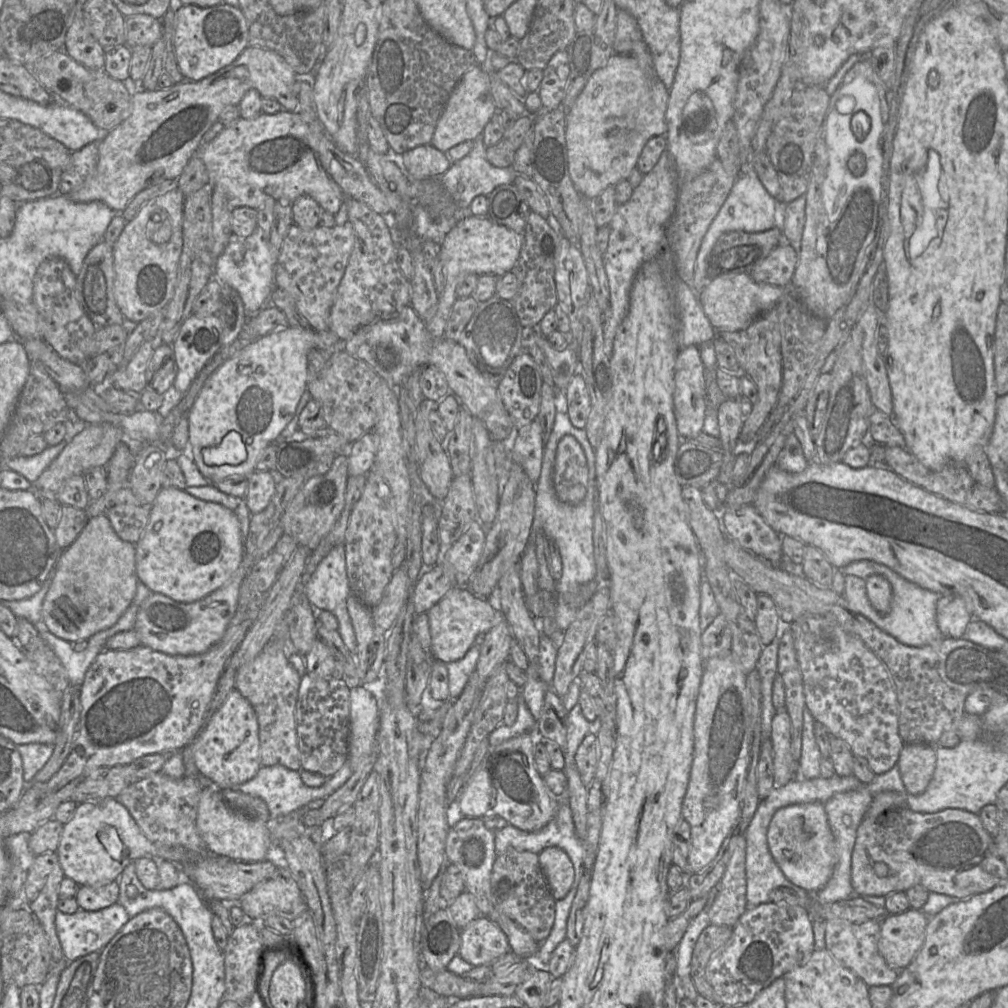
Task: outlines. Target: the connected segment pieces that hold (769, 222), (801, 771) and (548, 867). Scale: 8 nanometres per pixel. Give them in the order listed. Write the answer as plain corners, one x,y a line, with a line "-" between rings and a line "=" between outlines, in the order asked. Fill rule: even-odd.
749,164
743,166
743,173
737,178
728,198
720,209
718,215
709,227
699,250
694,277
690,287
699,299
711,278
707,274
708,258
718,239
731,231
764,232
776,226
777,201
769,194
762,184
755,169
=
807,707
804,709
802,753
798,762
798,776
813,779
821,776
822,756
814,735
815,719
=
552,846
539,854
543,873
555,900
564,898
574,881
574,865
568,854
561,848

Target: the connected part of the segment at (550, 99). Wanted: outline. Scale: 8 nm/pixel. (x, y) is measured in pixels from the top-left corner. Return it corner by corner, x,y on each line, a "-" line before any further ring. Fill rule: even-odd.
561,50
552,56
543,70
543,77
538,90
543,108
554,110
561,106
568,76
568,54
566,50

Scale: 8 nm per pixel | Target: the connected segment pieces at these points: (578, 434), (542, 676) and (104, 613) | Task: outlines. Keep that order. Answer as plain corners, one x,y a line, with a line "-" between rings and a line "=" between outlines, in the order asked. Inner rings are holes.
557,412
555,422
548,441
544,447
544,456
540,478
536,486
535,516
533,535
543,534
553,540
559,548
563,573
556,584
557,595
571,595
582,584
596,578
597,567
594,556
594,516
597,507
596,495
596,449
591,445
586,430
576,428
567,412
-
566,435
571,435
581,444
586,455
589,468
589,483
584,499
576,505
562,502
558,499
553,485
553,470
559,441
=
542,634
538,659
526,669
528,678
522,687
525,703
536,721
541,717
545,694
554,678
557,655
553,639
547,634
=
105,515
89,518
77,539
61,552
42,603
41,620
58,638
68,642
87,640
119,620
134,599
137,584
135,544
122,540

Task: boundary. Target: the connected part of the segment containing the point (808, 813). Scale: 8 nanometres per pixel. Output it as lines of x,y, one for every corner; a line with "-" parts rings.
800,803
780,808
769,824
767,840
771,855
787,879
809,894
818,892
831,878
836,851
824,803

